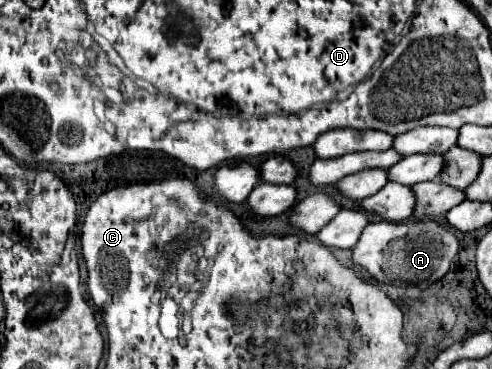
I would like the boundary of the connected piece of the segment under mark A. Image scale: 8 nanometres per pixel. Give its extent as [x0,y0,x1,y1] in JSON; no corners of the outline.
[353,219,457,289]

